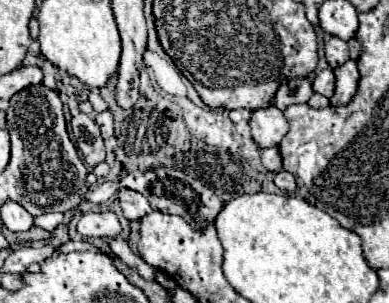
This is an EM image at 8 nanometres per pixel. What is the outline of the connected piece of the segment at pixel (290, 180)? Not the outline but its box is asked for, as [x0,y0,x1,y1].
[274,172,296,194]

